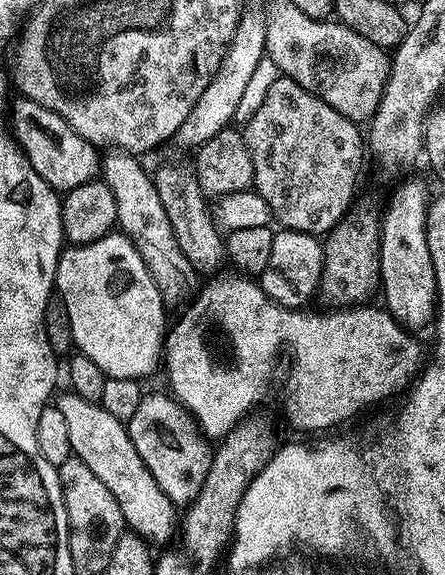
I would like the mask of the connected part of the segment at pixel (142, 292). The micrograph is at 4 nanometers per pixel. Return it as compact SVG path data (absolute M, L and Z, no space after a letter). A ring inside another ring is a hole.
M111 232L100 240L89 242L87 246L67 245L58 258L54 285L57 297L64 308L68 308L74 350L88 356L88 360L93 360L96 368L100 368L100 372L104 372L107 378L146 380L157 366L159 369L168 333L166 310L162 307L164 295L158 291L158 285L154 283L140 252L125 234Z

